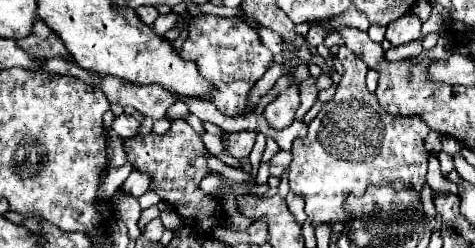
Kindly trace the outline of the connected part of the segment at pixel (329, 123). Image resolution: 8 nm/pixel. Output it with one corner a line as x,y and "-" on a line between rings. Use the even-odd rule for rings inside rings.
340,47
336,59
342,63
344,73
338,83
336,95
322,107
318,117
314,117
308,125
308,135
304,139
296,139
292,143
292,163
288,167
288,185
292,193
304,195
306,215
312,219
312,225
318,227
322,223
338,223
344,221
346,213
342,209
342,199
348,193
362,195
368,185
394,185
396,189
412,187
422,189
426,183
426,167
428,167
428,153
424,149
424,137
428,135
428,125
420,121
420,117
396,117
386,113
376,97
366,89
364,77
368,67
360,61
348,47

